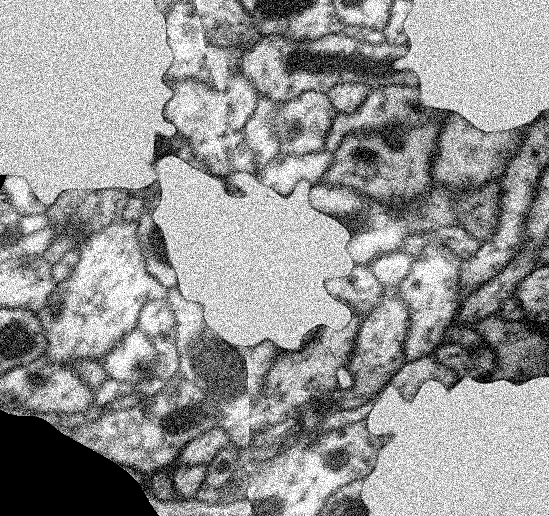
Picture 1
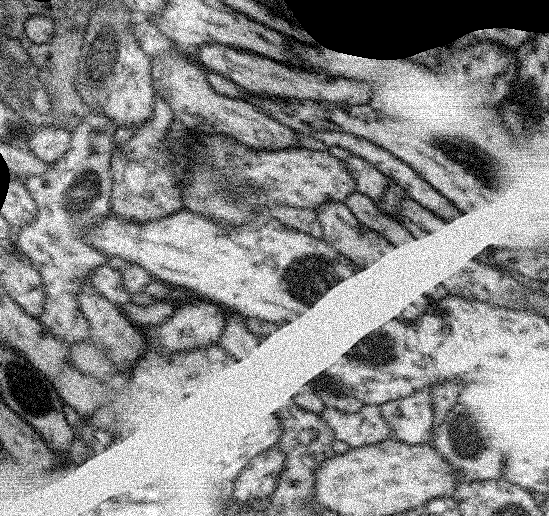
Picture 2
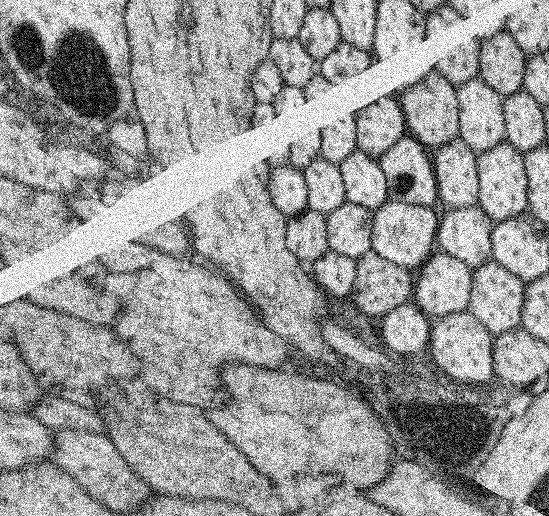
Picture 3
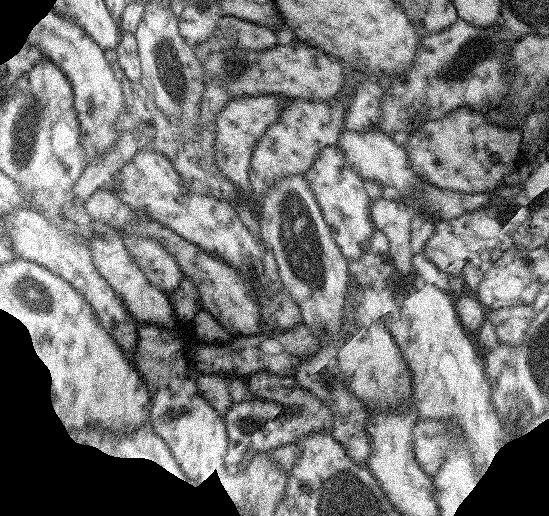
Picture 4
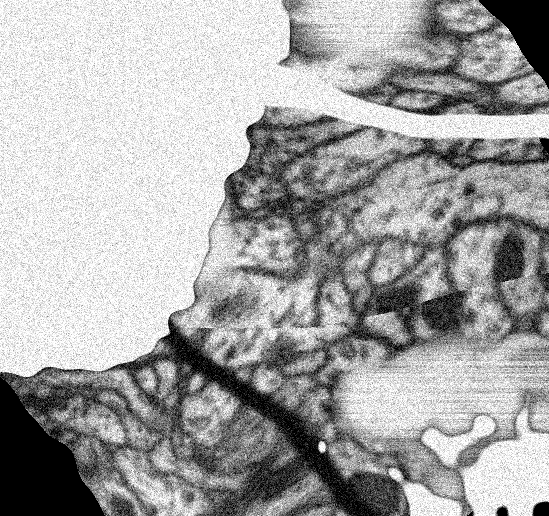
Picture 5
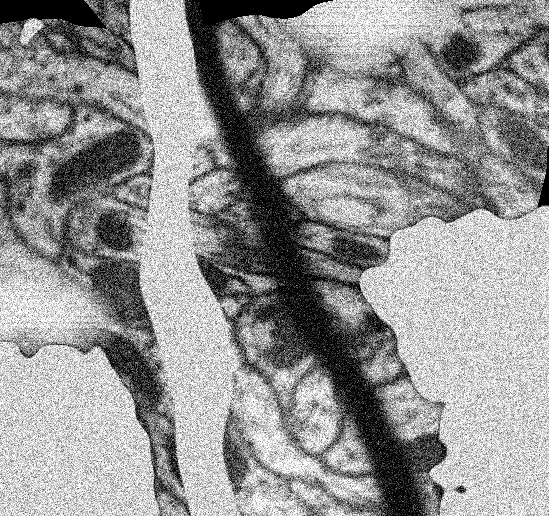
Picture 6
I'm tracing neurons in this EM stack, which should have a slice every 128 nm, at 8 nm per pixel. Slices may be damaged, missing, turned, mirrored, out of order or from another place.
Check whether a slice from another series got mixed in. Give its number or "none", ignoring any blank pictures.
3

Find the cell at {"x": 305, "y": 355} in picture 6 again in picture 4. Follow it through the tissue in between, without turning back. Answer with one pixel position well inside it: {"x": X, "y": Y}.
{"x": 391, "y": 217}

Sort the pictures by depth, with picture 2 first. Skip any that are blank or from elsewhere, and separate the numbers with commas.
2, 5, 4, 1, 6

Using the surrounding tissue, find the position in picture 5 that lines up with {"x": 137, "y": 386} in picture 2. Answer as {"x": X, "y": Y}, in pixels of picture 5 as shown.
{"x": 199, "y": 470}

